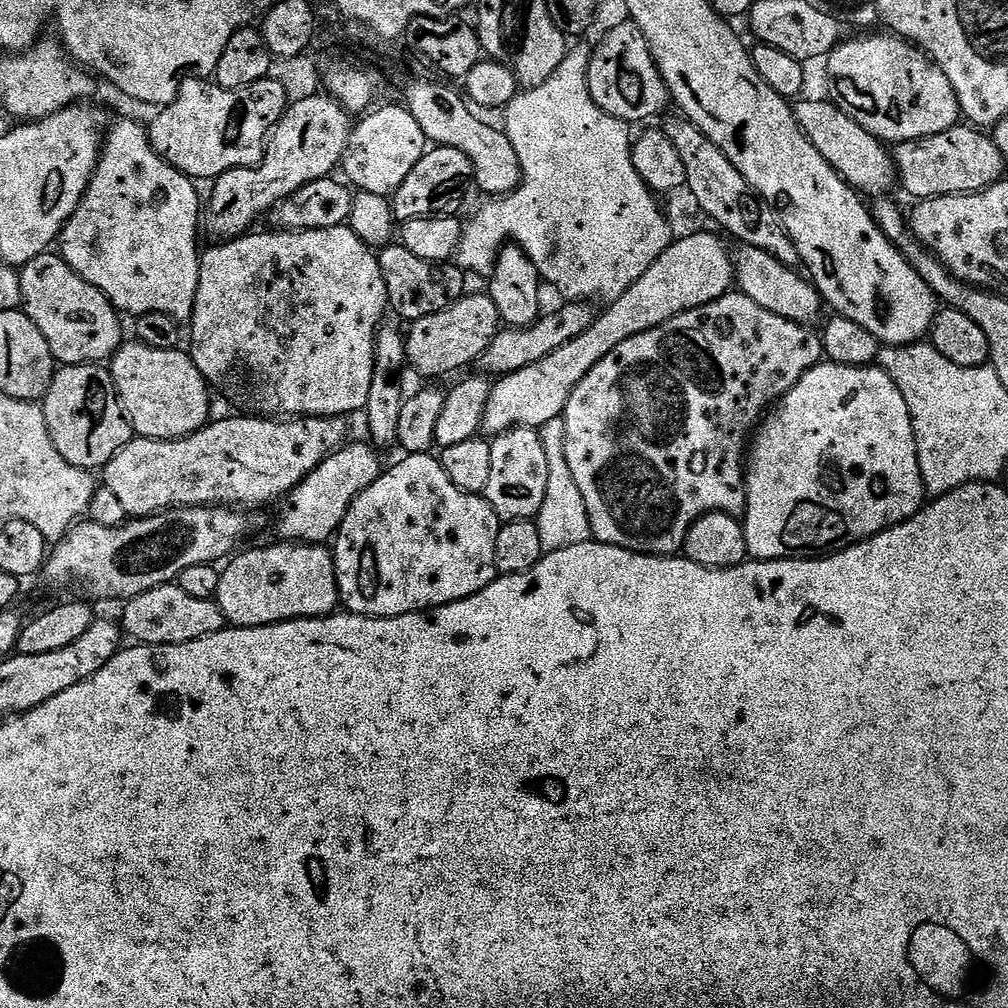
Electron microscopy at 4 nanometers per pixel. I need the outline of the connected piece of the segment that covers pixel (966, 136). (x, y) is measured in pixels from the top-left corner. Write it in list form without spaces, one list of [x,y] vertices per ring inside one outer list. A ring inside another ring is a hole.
[[[957,126],[939,132],[933,136],[927,136],[921,140],[901,140],[894,148],[894,163],[898,173],[899,187],[904,187],[910,195],[916,196],[917,201],[929,200],[931,196],[953,196],[963,192],[981,192],[991,184],[997,184],[1005,179],[1006,162],[998,150],[998,146],[992,141],[991,135],[985,134],[972,126]]]

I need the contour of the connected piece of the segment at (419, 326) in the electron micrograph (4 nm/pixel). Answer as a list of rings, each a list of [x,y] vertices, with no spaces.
[[[465,294],[455,300],[446,310],[430,314],[421,320],[411,321],[406,332],[407,363],[417,368],[424,376],[444,376],[456,372],[468,363],[479,361],[484,348],[501,331],[502,321],[498,306],[487,294]]]

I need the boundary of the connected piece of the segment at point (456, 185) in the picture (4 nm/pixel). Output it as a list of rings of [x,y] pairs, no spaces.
[[[443,146],[433,147],[425,151],[418,166],[414,166],[410,174],[406,174],[406,182],[402,182],[402,186],[398,186],[398,190],[392,193],[390,197],[392,212],[400,222],[427,216],[450,216],[459,213],[464,187],[467,184],[471,185],[473,180],[472,163],[470,158],[466,158],[466,154],[462,154],[462,150]]]

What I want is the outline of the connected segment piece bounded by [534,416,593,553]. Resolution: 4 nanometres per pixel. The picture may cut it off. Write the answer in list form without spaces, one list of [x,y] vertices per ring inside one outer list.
[[[563,416],[546,422],[538,431],[542,438],[542,450],[546,450],[546,498],[542,498],[540,513],[534,518],[538,538],[542,540],[545,553],[589,543],[593,534],[586,514],[586,502],[582,502],[582,490],[578,490],[574,474],[570,474],[570,462],[566,462],[566,426]]]

